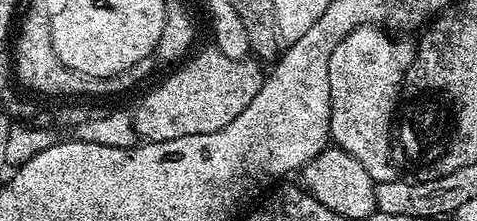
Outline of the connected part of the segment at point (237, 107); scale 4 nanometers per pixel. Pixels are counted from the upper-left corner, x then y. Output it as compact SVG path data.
M215 49L194 55L181 62L176 68L181 67L173 75L166 76L153 91L146 92L144 100L137 105L132 125L141 140L157 143L174 141L174 137L214 133L230 125L230 121L254 101L258 89L262 89L265 72L260 71L261 64L255 58L226 57L226 53Z

